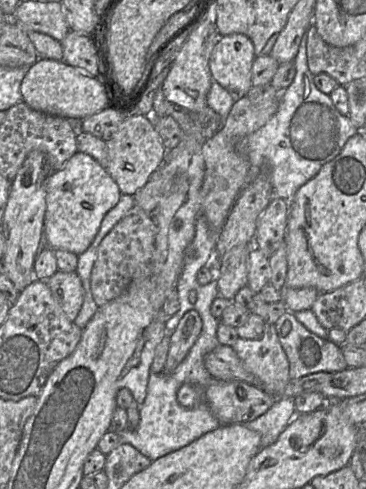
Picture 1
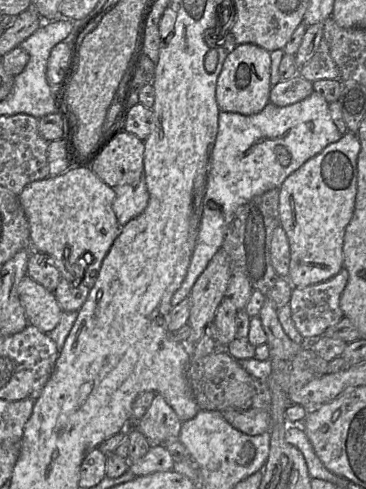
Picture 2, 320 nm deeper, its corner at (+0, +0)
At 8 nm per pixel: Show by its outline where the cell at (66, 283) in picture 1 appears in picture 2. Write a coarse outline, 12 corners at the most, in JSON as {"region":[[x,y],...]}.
{"region":[[26,275],[18,294],[29,324],[44,333],[63,311],[53,292]]}

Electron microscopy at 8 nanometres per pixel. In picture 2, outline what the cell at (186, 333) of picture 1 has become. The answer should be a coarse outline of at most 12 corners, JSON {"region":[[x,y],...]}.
{"region":[[156,394],[136,427],[150,446],[178,437],[182,421]]}

